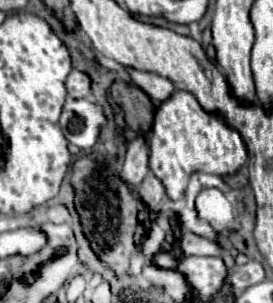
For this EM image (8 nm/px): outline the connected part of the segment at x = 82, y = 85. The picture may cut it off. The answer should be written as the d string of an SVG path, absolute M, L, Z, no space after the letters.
M73 70L67 80L65 80L65 88L69 92L69 96L73 98L85 98L89 94L89 78L83 72Z

